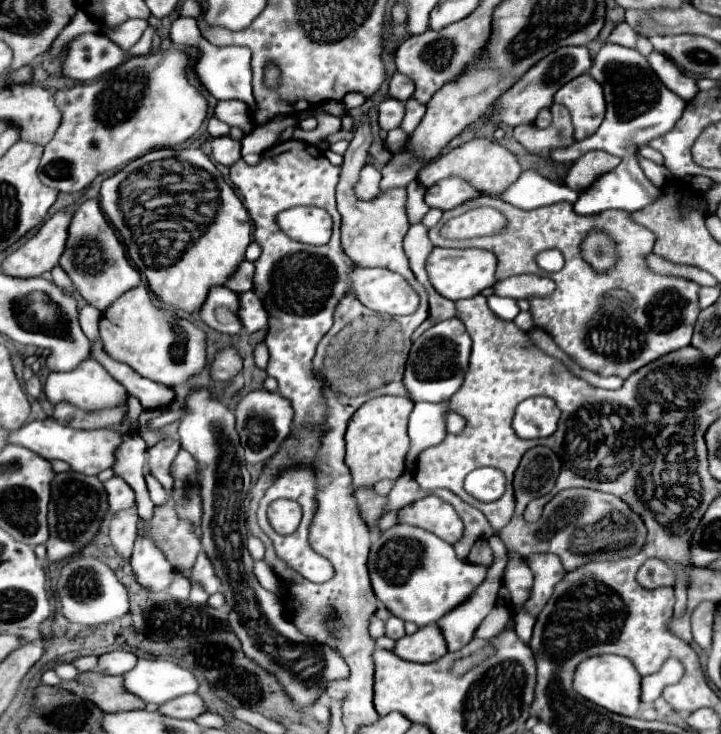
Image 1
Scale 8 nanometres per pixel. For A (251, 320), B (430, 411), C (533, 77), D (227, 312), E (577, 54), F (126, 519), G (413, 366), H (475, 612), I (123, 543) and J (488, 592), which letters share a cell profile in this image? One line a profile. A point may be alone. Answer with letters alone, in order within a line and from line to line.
A
B
C E
D
F I
G
H J

